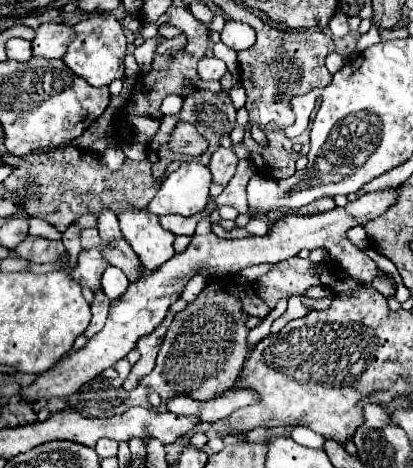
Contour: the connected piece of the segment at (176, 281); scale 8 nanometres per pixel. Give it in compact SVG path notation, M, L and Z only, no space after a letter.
M395 188L363 194L355 202L349 202L345 208L333 208L325 214L315 214L315 216L289 214L289 216L283 216L281 220L271 224L271 230L267 236L249 236L249 238L241 238L241 240L221 240L213 234L209 220L201 220L197 224L195 234L191 236L189 248L183 254L175 254L163 266L159 266L157 270L153 270L149 274L143 274L137 282L133 282L119 300L111 302L111 310L109 310L109 318L105 322L105 328L101 332L97 332L83 348L71 350L53 368L39 374L33 384L23 386L19 392L21 398L35 402L35 400L67 398L73 392L77 392L77 388L81 388L85 382L89 382L91 378L101 374L105 368L113 366L117 360L127 356L133 350L135 340L139 340L145 334L151 334L161 324L161 320L165 318L167 308L179 298L183 286L195 274L201 274L201 270L205 274L209 274L211 278L225 278L225 276L235 276L243 268L253 266L253 264L263 264L263 262L279 264L287 258L297 256L297 252L301 252L303 248L307 248L307 250L327 248L331 258L335 260L335 264L339 264L345 270L345 274L349 274L351 278L355 278L363 286L371 284L375 278L379 278L379 274L383 274L387 280L393 280L391 274L383 272L363 250L353 246L345 238L345 232L349 228L383 214L393 204L393 200L395 200Z

